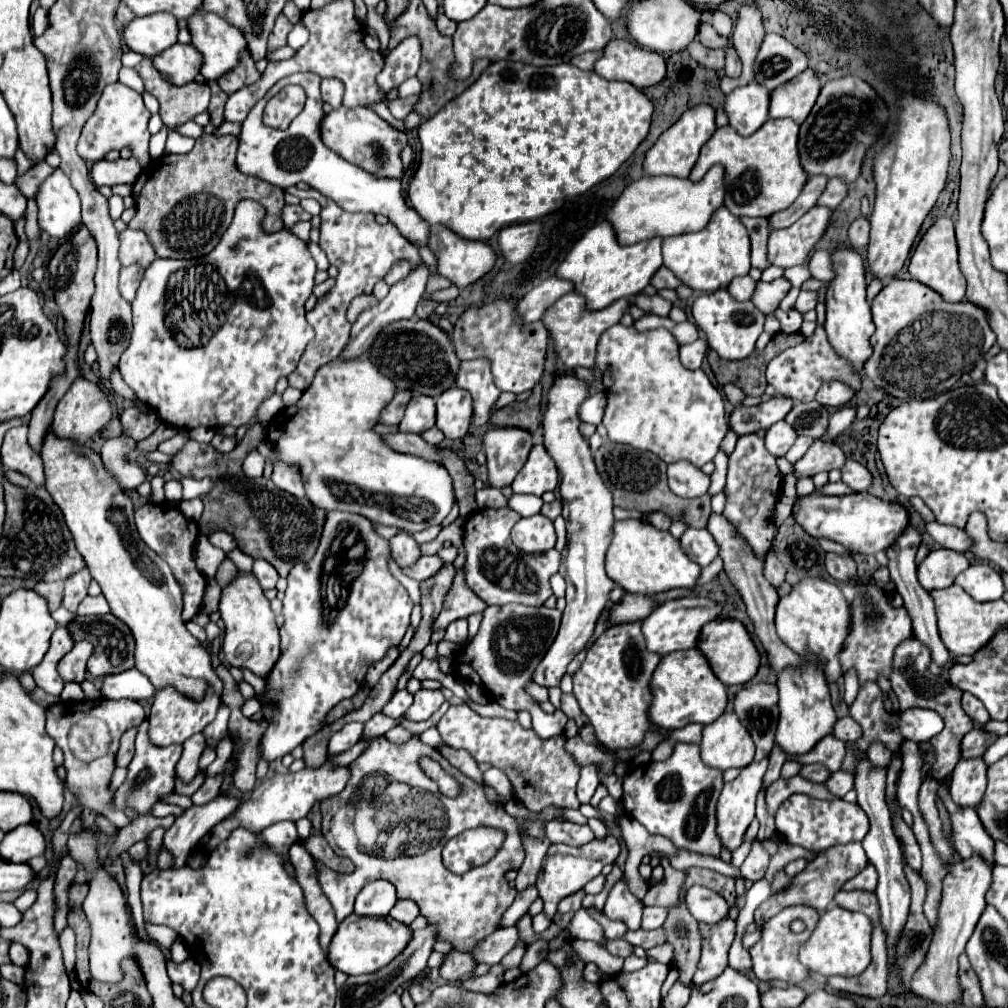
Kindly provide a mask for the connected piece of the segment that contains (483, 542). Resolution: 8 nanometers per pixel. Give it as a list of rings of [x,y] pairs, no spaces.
[[[510,507],[502,509],[478,509],[464,523],[464,579],[468,587],[488,605],[506,605],[506,603],[522,603],[532,607],[542,607],[544,601],[552,595],[550,577],[558,571],[560,553],[544,551],[544,553],[520,553],[508,547],[510,529],[518,521],[518,513]]]

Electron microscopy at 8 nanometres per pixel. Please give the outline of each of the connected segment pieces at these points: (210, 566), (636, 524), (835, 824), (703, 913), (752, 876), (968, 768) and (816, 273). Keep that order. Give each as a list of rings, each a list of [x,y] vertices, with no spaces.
[[[204,535],[198,539],[198,545],[196,545],[196,563],[198,563],[198,569],[202,571],[202,575],[206,579],[212,579],[216,575],[216,569],[218,565],[224,561],[226,553],[218,547],[214,547]]]
[[[624,519],[614,525],[614,539],[606,555],[606,573],[628,593],[656,595],[670,589],[692,589],[700,579],[702,567],[686,557],[680,549],[680,541],[668,531],[658,531],[638,519]]]
[[[792,795],[776,811],[776,831],[786,843],[824,851],[832,847],[834,841],[862,841],[868,833],[868,815],[858,803],[846,803],[842,799],[820,801],[808,795]]]
[[[690,887],[684,895],[686,907],[696,921],[704,923],[718,923],[728,915],[728,903],[720,893],[714,893],[706,887]]]
[[[756,839],[754,845],[752,845],[750,855],[746,857],[746,861],[740,867],[740,873],[748,881],[758,881],[758,879],[764,877],[764,873],[768,869],[768,863],[770,863],[770,855],[764,851],[762,843]]]
[[[982,757],[960,759],[950,779],[950,793],[956,803],[978,807],[986,791],[986,769],[988,765]]]
[[[816,249],[810,257],[810,263],[808,263],[808,269],[810,269],[810,275],[818,281],[830,281],[832,279],[832,263],[830,263],[830,253],[824,251],[824,249]]]

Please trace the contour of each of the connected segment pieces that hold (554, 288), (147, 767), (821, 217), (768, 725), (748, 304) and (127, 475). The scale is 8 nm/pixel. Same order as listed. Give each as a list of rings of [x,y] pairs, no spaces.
[[[548,277],[544,279],[538,287],[534,287],[530,293],[526,293],[518,305],[516,305],[516,315],[520,317],[522,323],[534,323],[540,321],[544,311],[562,295],[574,291],[572,283],[556,279],[556,277]]]
[[[148,719],[138,725],[138,735],[136,735],[136,755],[132,763],[128,765],[128,777],[126,781],[118,787],[114,805],[118,809],[132,807],[136,815],[146,815],[156,801],[160,801],[160,795],[168,795],[174,789],[174,767],[182,755],[182,745],[172,745],[172,747],[156,747],[148,739]]]
[[[812,207],[794,225],[772,231],[768,239],[768,263],[782,269],[802,265],[826,231],[830,215],[832,209],[828,207]]]
[[[750,685],[736,693],[734,713],[748,729],[756,743],[754,761],[766,757],[774,747],[774,731],[778,725],[778,687]]]
[[[714,291],[714,293],[702,293],[696,297],[692,305],[692,315],[696,325],[704,331],[710,349],[714,349],[722,359],[744,359],[754,351],[754,343],[764,331],[766,315],[762,311],[756,311],[752,301],[736,301],[728,291]]]
[[[128,435],[108,439],[102,447],[104,467],[108,467],[112,477],[120,483],[122,491],[132,491],[146,479],[146,473],[142,471],[142,467],[126,459],[126,453],[130,453],[134,447],[136,443]]]

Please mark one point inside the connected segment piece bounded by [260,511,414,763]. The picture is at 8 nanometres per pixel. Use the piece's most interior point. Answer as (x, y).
(322, 663)

